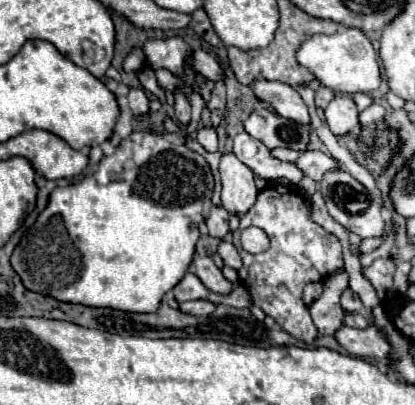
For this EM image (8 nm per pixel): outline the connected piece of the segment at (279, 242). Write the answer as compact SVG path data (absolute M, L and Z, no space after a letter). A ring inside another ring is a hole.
M269 186L259 192L255 206L241 218L239 230L233 232L233 244L243 258L239 280L249 290L253 304L259 306L267 316L271 316L285 332L289 332L297 340L303 340L305 344L313 344L317 328L301 296L305 284L323 282L329 274L343 268L341 242L337 240L337 236L325 232L319 224L311 222L309 212L303 206L303 196L299 192L281 196L279 192L275 192L275 188ZM249 226L259 226L267 232L271 246L265 252L249 254L241 248L239 234Z

